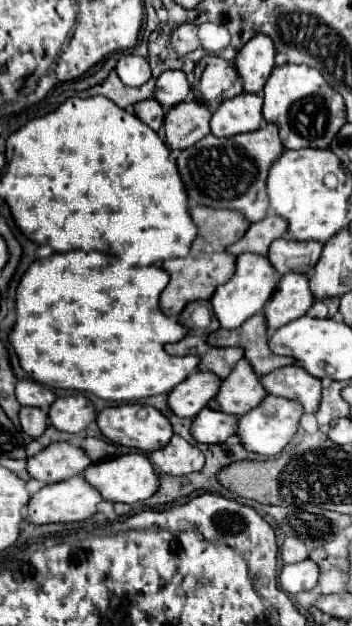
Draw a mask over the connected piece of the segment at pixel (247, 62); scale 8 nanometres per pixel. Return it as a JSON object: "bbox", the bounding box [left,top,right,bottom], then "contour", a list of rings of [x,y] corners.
{"bbox":[234,34,274,94],"contour":[[[258,34],[248,40],[234,58],[234,66],[238,76],[244,82],[244,92],[258,94],[262,92],[272,68],[274,68],[274,44],[268,36]]]}

